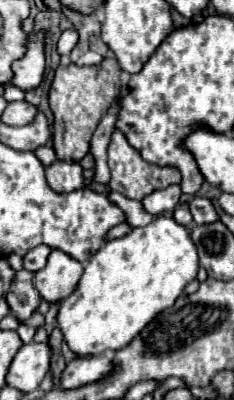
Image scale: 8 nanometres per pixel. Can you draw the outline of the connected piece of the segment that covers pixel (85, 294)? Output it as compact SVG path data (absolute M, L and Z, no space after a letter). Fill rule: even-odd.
M156 216L148 226L134 228L118 240L108 240L86 264L78 288L60 304L58 326L64 334L68 348L78 356L94 356L104 350L120 350L128 346L142 328L164 308L170 308L182 294L188 282L196 278L198 252L190 240L188 228L180 226L174 218Z

